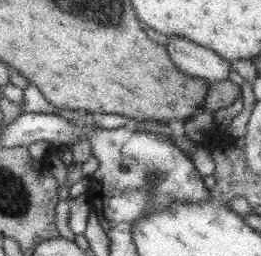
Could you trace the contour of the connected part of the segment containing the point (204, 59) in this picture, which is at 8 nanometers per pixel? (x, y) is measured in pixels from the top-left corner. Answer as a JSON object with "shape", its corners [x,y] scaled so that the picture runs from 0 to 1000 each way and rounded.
{"shape":[[[659,141],[636,180],[651,234],[674,250],[674,266],[690,266],[690,281],[793,313],[801,328],[874,309],[885,246],[812,195],[736,172],[697,141]]]}

